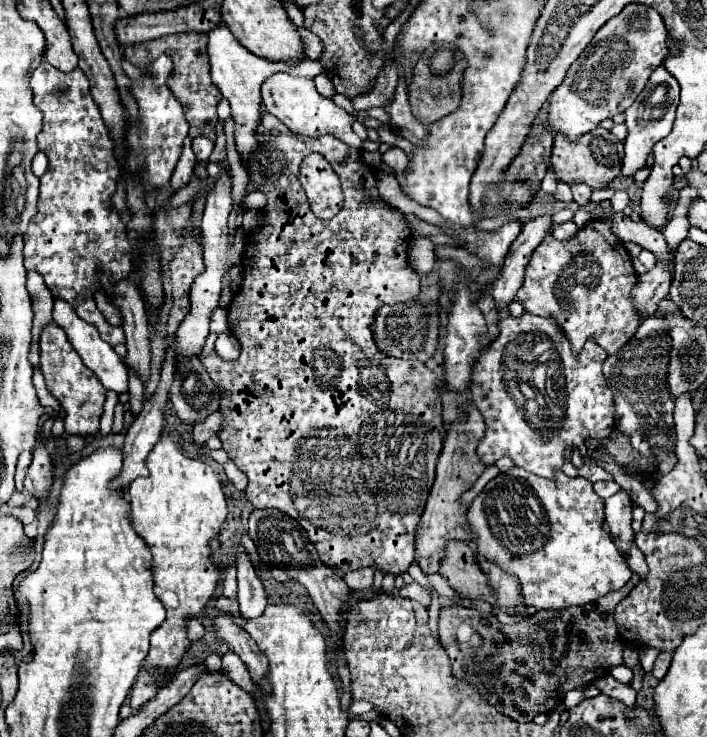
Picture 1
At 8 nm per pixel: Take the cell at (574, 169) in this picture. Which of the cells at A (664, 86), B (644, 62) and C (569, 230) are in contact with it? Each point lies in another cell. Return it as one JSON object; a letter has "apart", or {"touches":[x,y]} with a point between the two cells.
{"A":{"touches":[622,158]},"B":{"touches":[579,137]},"C":"apart"}

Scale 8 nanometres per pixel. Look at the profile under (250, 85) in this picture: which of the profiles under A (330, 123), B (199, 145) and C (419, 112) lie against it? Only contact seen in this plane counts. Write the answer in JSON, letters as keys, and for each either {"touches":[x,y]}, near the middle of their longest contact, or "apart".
{"A":{"touches":[275,73]},"B":"apart","C":"apart"}

